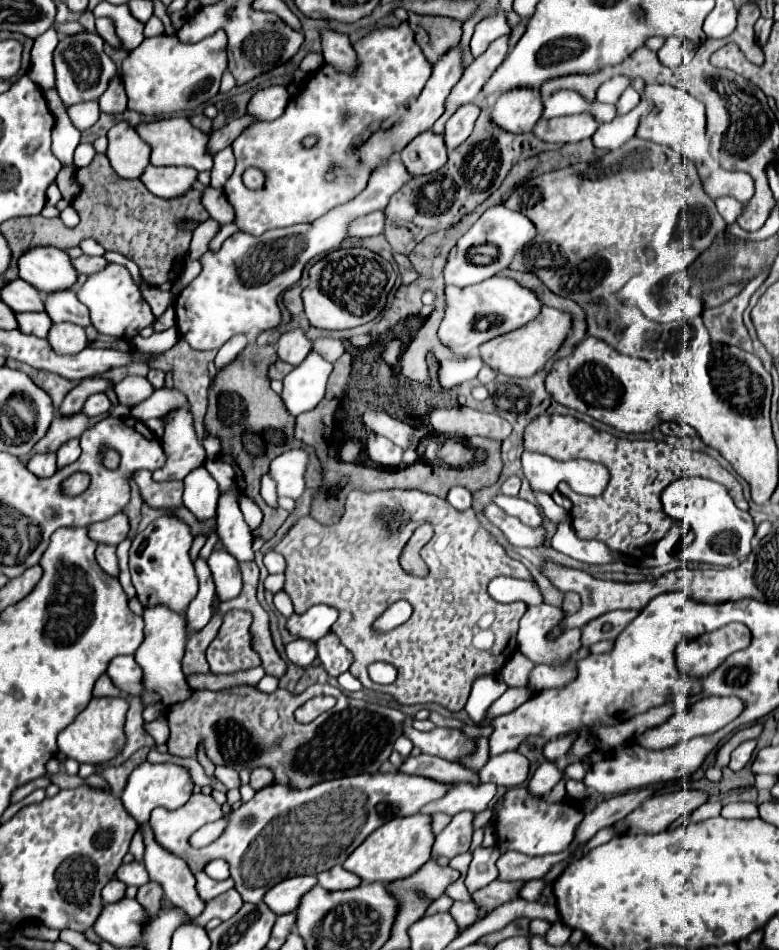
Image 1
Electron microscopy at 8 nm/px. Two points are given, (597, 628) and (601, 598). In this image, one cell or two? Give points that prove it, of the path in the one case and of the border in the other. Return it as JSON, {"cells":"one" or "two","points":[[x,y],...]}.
{"cells":"two","points":[[581,628],[588,621],[610,611],[636,610],[639,612]]}

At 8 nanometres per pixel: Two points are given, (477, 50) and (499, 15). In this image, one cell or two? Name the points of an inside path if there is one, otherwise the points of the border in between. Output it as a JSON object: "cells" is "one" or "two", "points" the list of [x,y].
{"cells":"one","points":[[486,33]]}

